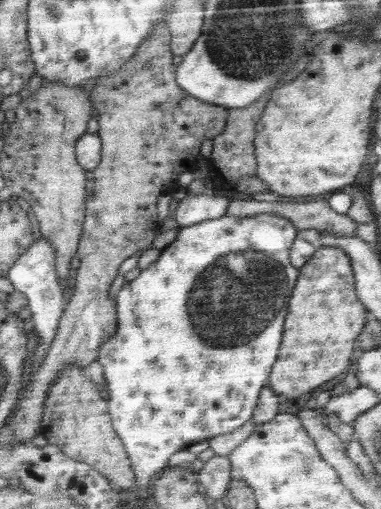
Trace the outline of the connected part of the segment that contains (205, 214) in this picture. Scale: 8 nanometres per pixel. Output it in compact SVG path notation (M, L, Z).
M188 195L178 201L175 221L181 227L193 226L199 222L222 218L230 205L228 195Z

